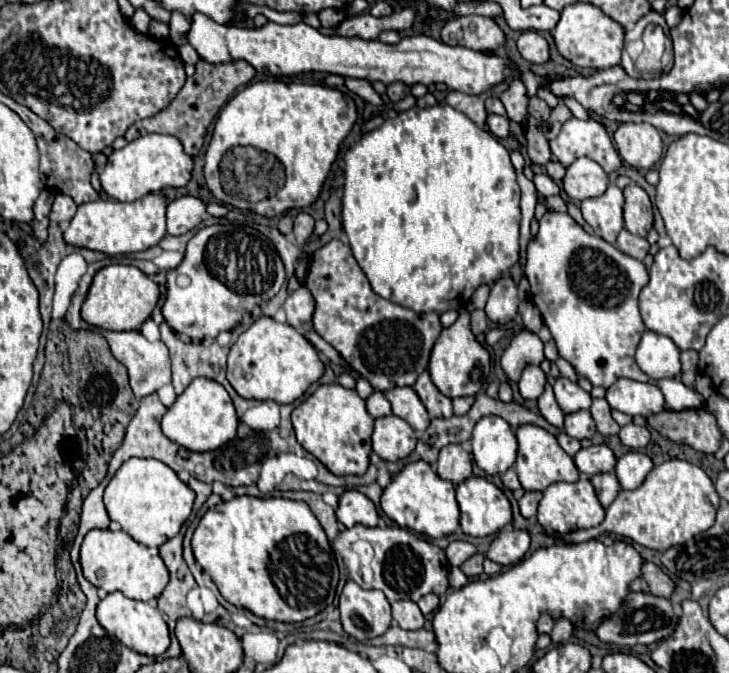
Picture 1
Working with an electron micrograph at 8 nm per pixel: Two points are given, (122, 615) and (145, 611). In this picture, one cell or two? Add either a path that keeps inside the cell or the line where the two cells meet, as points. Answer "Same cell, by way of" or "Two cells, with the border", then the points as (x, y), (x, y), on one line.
Same cell, by way of (122, 621)

